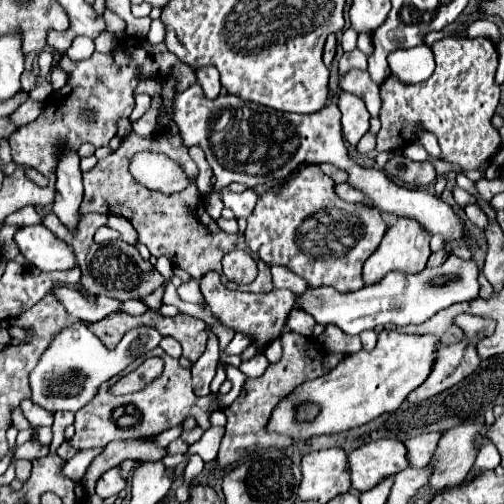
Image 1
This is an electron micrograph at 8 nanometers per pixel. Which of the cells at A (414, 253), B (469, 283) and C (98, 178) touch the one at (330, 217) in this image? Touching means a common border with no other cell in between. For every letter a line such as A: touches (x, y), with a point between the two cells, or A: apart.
A: touches (372, 254)
B: touches (336, 289)
C: touches (246, 243)

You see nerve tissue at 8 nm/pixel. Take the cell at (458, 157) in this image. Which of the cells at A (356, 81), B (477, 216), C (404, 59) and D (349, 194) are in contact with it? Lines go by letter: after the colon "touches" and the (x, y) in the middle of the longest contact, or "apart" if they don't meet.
A: touches (380, 99)
B: apart
C: touches (423, 80)
D: apart

